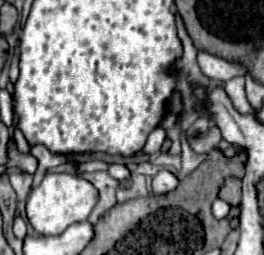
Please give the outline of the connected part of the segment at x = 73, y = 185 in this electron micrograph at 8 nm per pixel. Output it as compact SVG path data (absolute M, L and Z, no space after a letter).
M48 173L42 179L42 183L30 191L30 197L26 203L26 213L28 213L30 225L36 229L36 233L60 235L72 223L86 221L96 203L98 203L98 191L90 181L86 181L78 175L68 175L68 173Z

